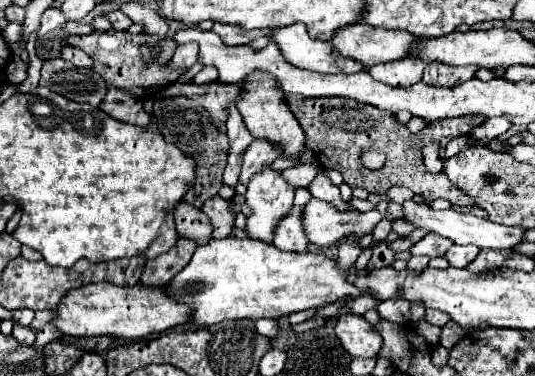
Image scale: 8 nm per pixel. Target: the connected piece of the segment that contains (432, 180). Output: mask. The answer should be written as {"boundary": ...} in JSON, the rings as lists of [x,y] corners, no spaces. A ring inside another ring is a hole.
{"boundary":[[[289,95],[287,99],[293,99],[293,115],[297,117],[299,125],[303,127],[307,135],[307,147],[317,153],[319,163],[325,169],[337,169],[343,175],[343,181],[351,187],[363,187],[369,193],[385,193],[393,185],[401,185],[411,189],[413,193],[419,193],[425,197],[427,203],[435,199],[447,199],[453,205],[475,205],[471,197],[457,191],[457,187],[451,185],[451,181],[441,175],[431,175],[425,171],[423,165],[423,153],[421,149],[429,143],[441,145],[441,155],[445,153],[445,145],[459,135],[467,135],[473,125],[479,125],[483,117],[461,117],[461,119],[443,119],[441,123],[431,123],[419,133],[411,133],[403,123],[399,123],[393,113],[381,111],[377,107],[369,105],[357,105],[351,99],[343,101],[331,101],[331,99],[305,99],[301,95]],[[367,149],[375,149],[387,155],[387,161],[381,169],[367,169],[361,163],[361,155]]]}

